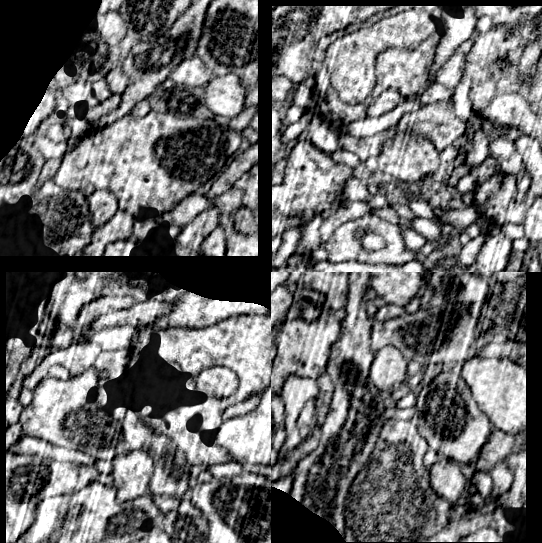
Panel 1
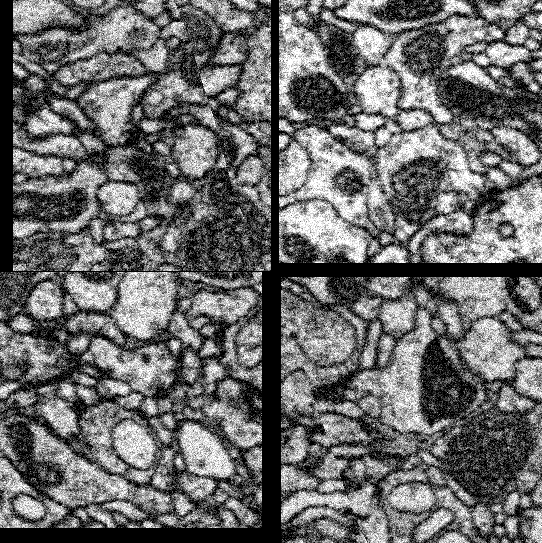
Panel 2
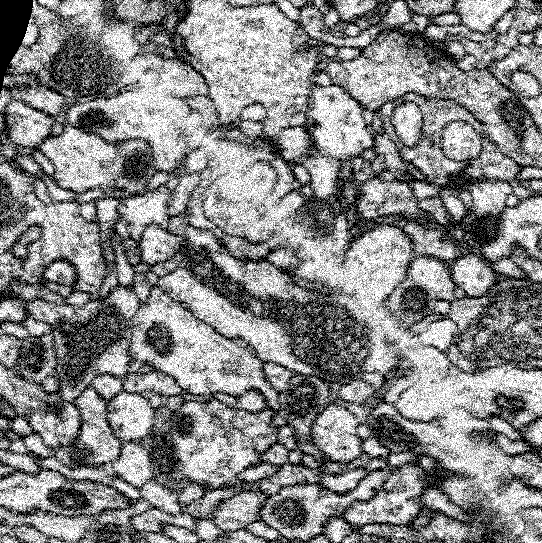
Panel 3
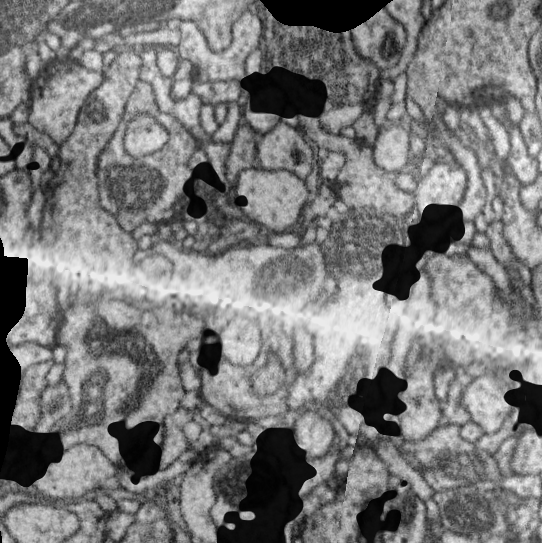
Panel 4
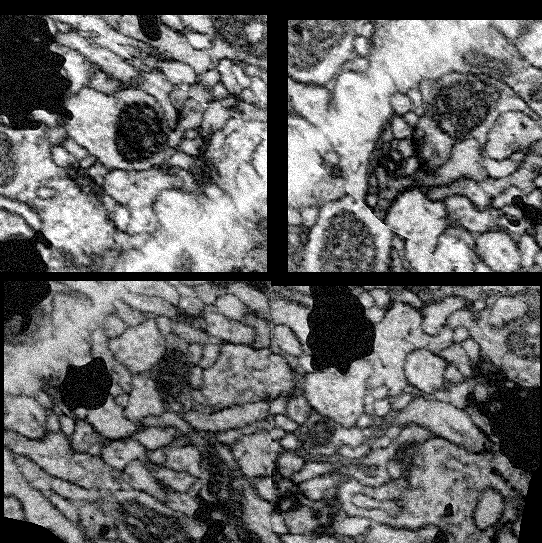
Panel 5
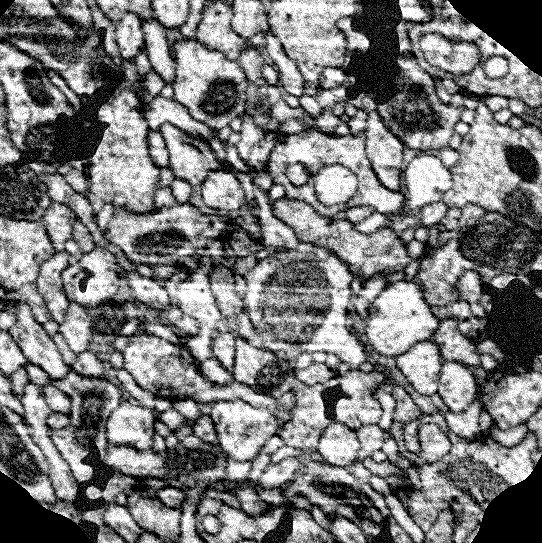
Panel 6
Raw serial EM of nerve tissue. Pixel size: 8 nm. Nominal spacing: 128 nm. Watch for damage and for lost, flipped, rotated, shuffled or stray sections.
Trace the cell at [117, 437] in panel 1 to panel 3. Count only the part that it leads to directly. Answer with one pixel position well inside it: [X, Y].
[81, 356]

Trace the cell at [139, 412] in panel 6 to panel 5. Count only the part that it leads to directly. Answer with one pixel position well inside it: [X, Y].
[259, 454]

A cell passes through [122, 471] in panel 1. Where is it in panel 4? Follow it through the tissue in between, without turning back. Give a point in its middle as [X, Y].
[313, 433]

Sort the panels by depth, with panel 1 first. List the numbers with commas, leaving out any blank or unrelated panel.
1, 2, 3, 4, 5, 6

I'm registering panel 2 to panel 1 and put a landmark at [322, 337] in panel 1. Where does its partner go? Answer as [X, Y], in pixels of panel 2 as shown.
[106, 123]

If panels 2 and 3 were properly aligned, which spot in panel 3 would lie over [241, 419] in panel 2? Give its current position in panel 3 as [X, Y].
[298, 133]

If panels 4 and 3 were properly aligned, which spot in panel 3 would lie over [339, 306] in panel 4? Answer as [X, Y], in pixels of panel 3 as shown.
[283, 315]

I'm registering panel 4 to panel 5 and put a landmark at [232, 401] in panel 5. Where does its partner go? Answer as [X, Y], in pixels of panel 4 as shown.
[482, 296]

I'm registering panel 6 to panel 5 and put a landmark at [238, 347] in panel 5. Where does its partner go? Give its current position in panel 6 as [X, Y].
[170, 336]

